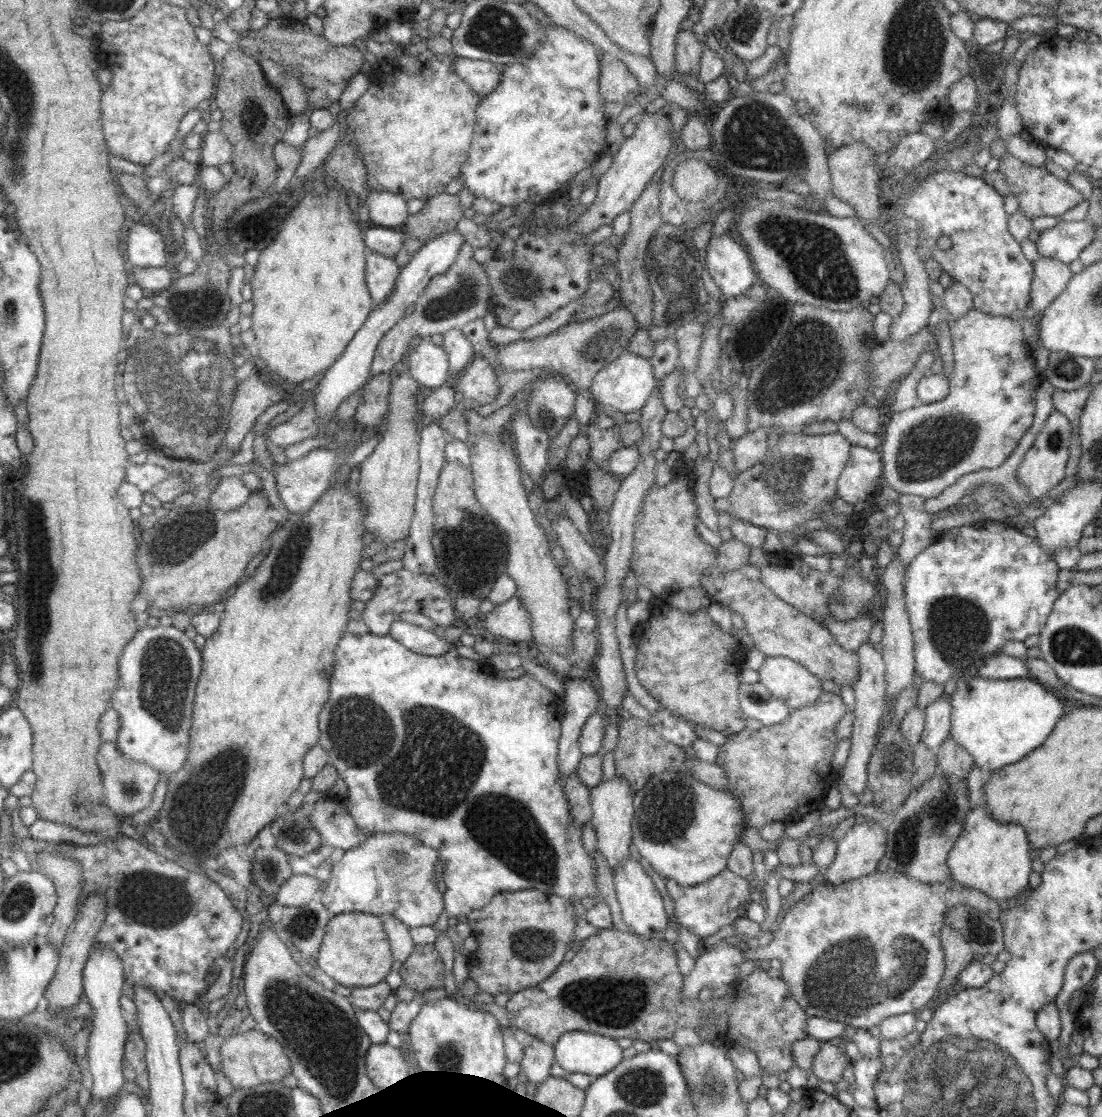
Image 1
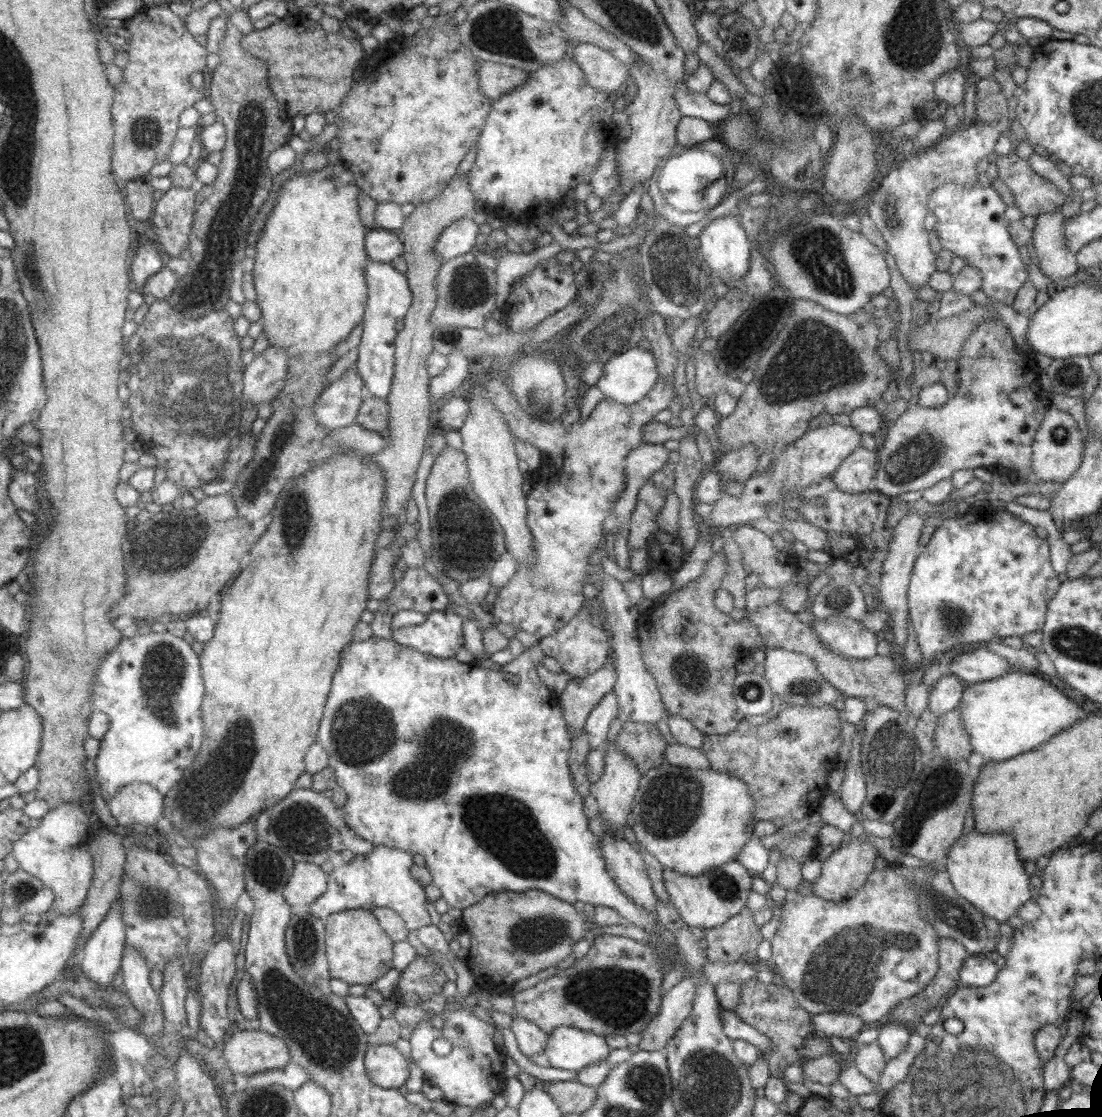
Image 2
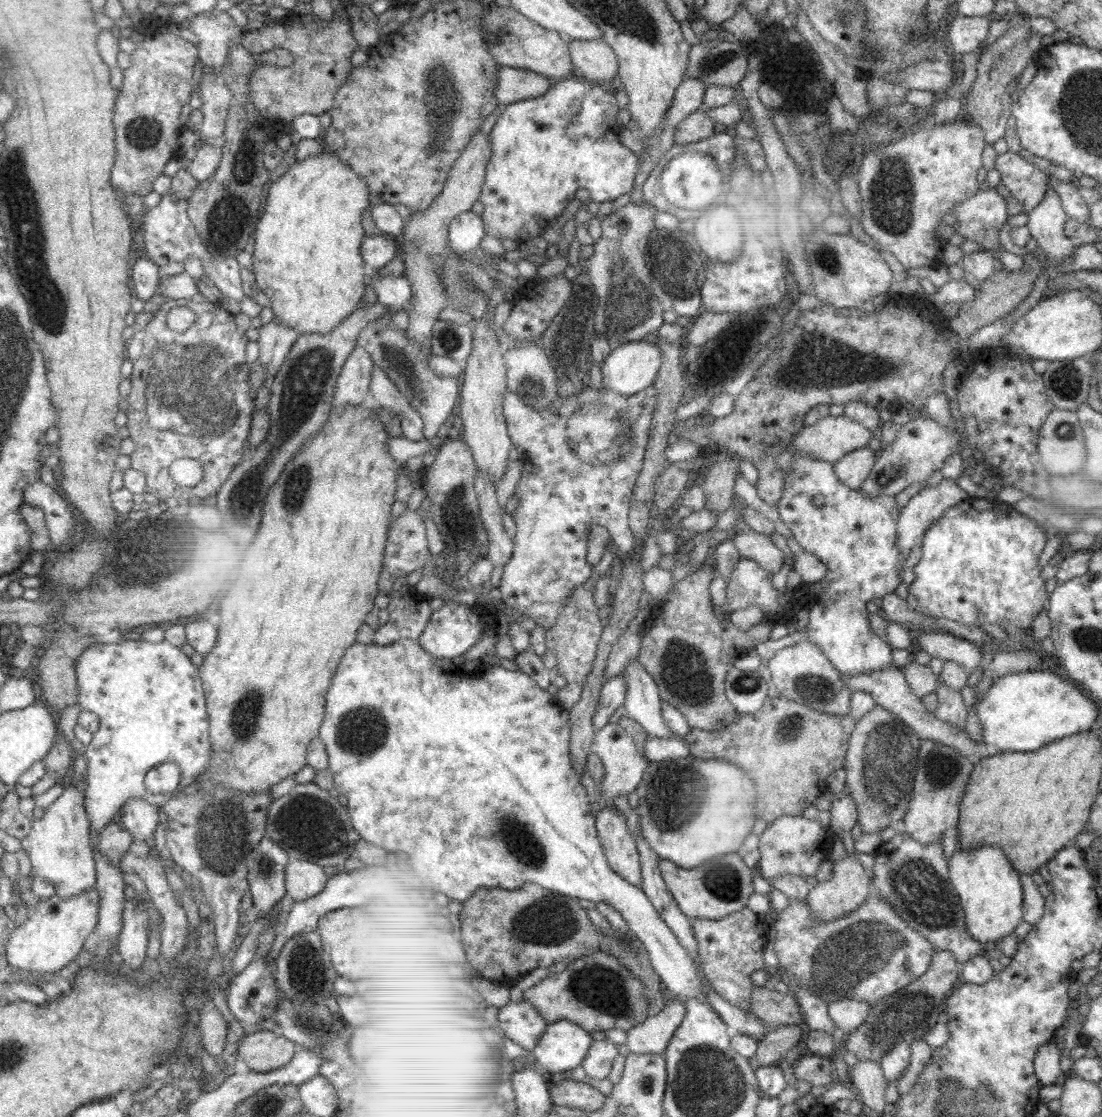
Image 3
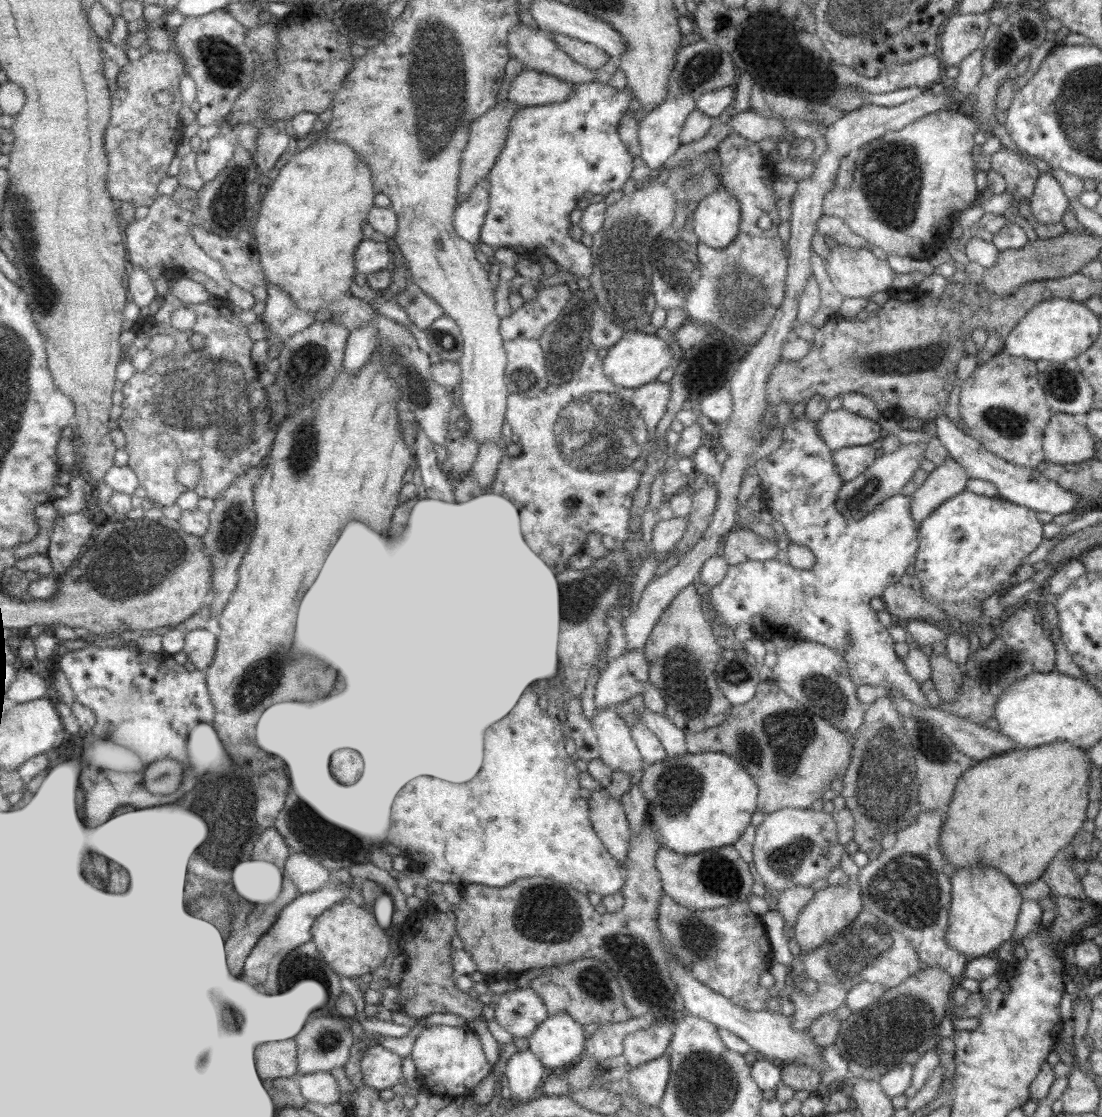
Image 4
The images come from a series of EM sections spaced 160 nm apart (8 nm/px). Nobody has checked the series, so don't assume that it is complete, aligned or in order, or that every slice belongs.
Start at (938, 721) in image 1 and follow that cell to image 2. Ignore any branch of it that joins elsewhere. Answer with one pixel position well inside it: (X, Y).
(946, 695)

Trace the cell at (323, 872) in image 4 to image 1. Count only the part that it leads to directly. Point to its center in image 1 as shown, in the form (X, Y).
(297, 890)

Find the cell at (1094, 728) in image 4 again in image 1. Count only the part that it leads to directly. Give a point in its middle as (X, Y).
(999, 722)

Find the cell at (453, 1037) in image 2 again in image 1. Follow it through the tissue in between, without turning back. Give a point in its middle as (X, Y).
(461, 1051)

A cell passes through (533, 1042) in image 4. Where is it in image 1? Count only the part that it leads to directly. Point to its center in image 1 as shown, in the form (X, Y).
(578, 1053)

